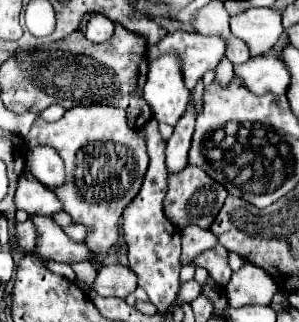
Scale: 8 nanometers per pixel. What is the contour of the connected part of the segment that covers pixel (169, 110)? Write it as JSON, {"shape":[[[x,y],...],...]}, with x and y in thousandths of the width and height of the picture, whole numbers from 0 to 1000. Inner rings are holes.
{"shape":[[[545,168],[532,186],[498,193],[492,255],[478,267],[478,304],[498,323],[512,366],[585,391],[625,335],[632,280],[612,267],[599,186],[579,168]]]}

